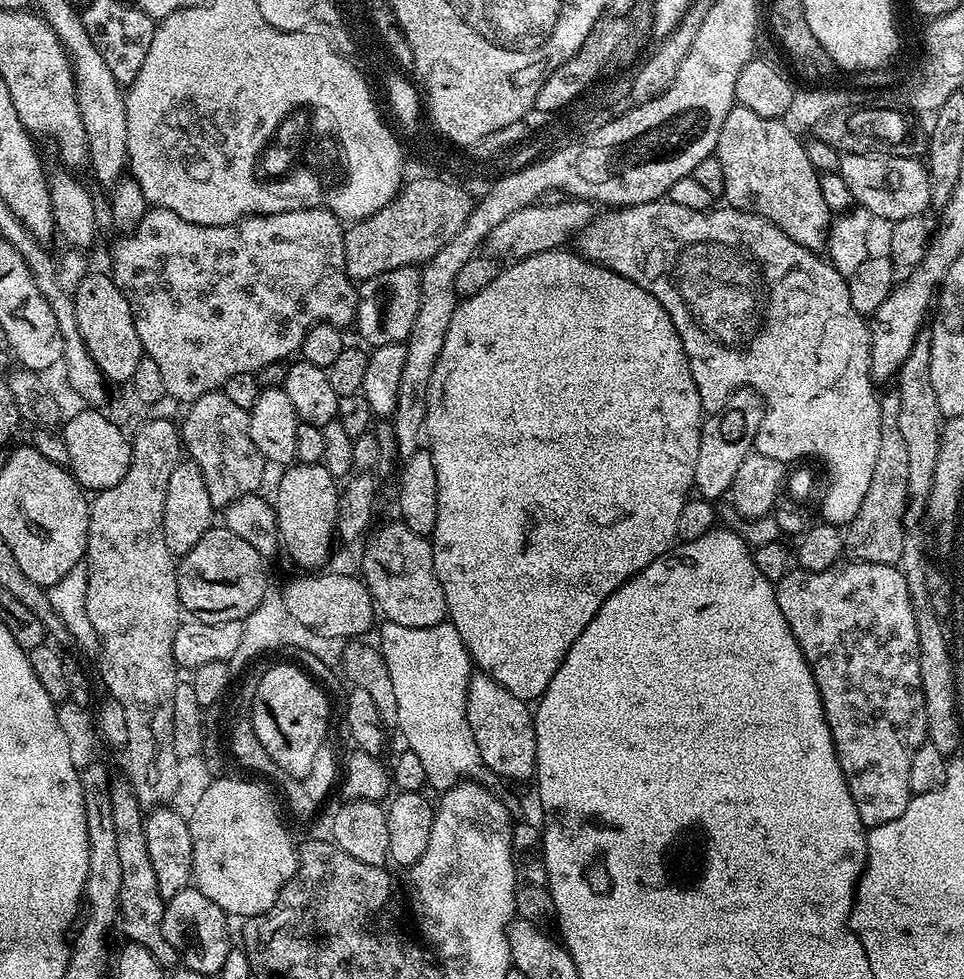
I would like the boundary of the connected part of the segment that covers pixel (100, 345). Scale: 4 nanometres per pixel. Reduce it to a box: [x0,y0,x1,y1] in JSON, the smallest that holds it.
[74,272,143,383]

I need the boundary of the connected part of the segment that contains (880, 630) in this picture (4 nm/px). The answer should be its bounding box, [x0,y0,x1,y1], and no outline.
[774,562,929,830]

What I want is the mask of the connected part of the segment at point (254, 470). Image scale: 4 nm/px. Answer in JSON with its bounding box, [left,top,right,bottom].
[182,390,266,509]

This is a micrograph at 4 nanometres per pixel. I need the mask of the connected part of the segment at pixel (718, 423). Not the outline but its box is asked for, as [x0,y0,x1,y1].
[695,388,765,501]

